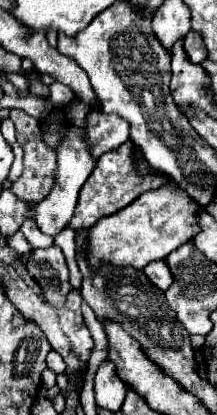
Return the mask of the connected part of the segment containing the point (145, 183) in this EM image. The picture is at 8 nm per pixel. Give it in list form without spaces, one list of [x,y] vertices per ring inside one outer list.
[[[126,142],[126,152],[124,148],[118,148],[118,150],[110,150],[106,154],[102,154],[96,162],[96,168],[94,172],[90,174],[88,182],[82,186],[80,190],[80,200],[78,200],[78,206],[76,206],[76,212],[74,212],[74,218],[72,222],[68,224],[68,228],[72,230],[80,230],[80,228],[90,228],[92,224],[96,224],[100,218],[104,216],[110,216],[118,210],[122,210],[124,206],[128,206],[132,200],[136,200],[142,192],[148,192],[148,190],[154,190],[154,188],[160,188],[162,184],[166,184],[164,176],[160,178],[160,174],[152,174],[148,178],[142,178],[134,166],[134,160],[132,160],[132,150],[134,150],[134,144],[132,142]]]

